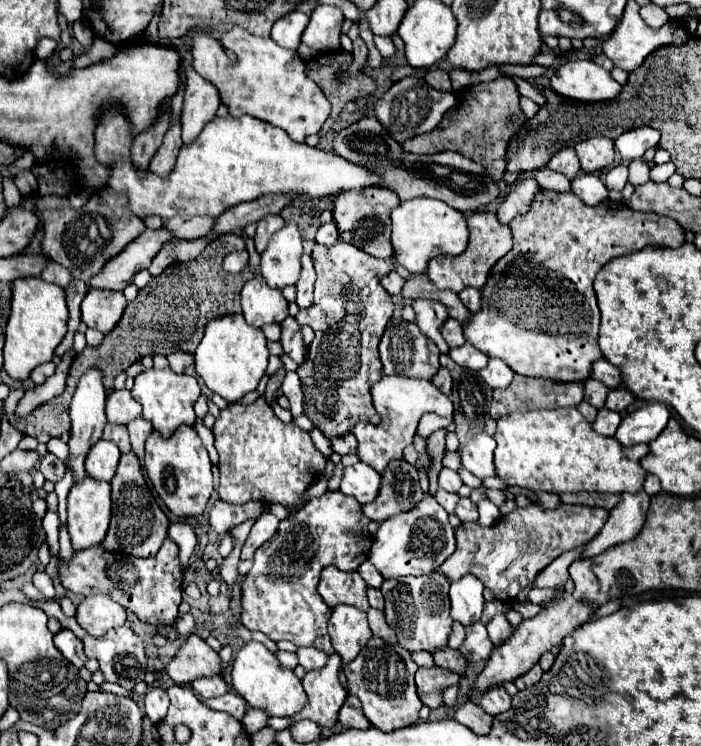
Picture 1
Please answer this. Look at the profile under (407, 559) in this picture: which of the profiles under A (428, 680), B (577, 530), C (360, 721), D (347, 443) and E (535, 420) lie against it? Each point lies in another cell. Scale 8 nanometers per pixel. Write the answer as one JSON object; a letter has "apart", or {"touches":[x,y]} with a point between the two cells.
{"A":"apart","B":{"touches":[453,551]},"C":"apart","D":"apart","E":"apart"}

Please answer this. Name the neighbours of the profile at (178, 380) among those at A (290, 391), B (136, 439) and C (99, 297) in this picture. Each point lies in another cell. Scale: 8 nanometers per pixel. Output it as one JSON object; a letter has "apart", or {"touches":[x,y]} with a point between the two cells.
{"A":"apart","B":{"touches":[148,421]},"C":"apart"}

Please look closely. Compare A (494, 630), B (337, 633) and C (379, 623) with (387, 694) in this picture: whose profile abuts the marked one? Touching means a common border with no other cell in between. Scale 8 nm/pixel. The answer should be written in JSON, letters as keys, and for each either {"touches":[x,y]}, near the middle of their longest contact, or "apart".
{"A":"apart","B":{"touches":[358,652]},"C":{"touches":[384,640]}}

